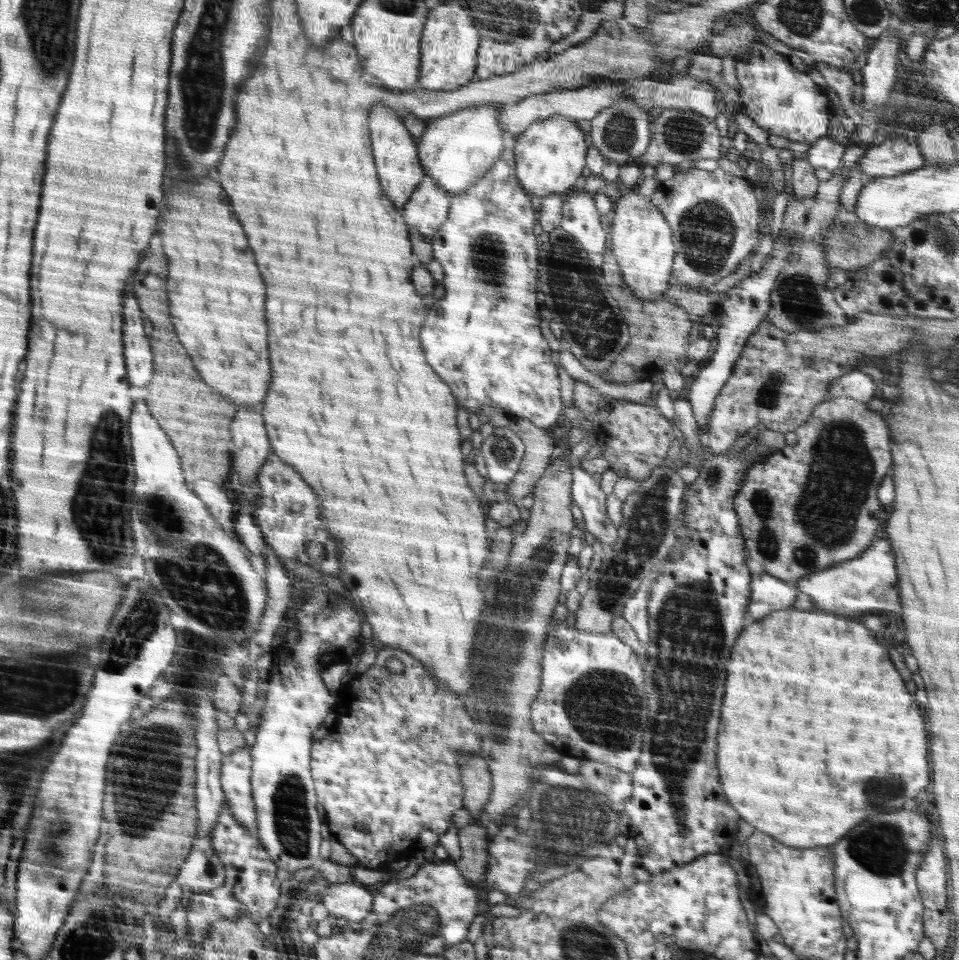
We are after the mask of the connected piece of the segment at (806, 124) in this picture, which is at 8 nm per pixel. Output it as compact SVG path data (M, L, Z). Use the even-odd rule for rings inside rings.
M758 41L747 57L736 61L736 78L740 87L738 94L742 101L742 110L767 134L812 144L826 136L829 116L834 113L833 106L825 91L806 73L794 68L788 57Z

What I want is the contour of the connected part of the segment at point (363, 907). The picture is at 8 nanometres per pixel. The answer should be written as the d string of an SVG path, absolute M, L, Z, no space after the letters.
M342 882L330 885L320 900L332 917L360 924L372 912L372 894L360 884Z

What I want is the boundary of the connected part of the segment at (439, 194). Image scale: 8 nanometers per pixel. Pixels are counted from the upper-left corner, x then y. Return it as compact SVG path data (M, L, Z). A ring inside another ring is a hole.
M424 174L402 214L410 227L415 228L431 242L431 236L438 232L447 219L450 201L448 192L440 188L433 178Z

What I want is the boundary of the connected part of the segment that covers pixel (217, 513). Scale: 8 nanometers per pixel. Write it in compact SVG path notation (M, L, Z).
M202 480L202 482L194 482L192 489L198 494L198 498L202 498L202 502L212 512L212 515L222 528L226 530L227 535L234 535L234 508L232 502L226 494L226 490L214 482Z

